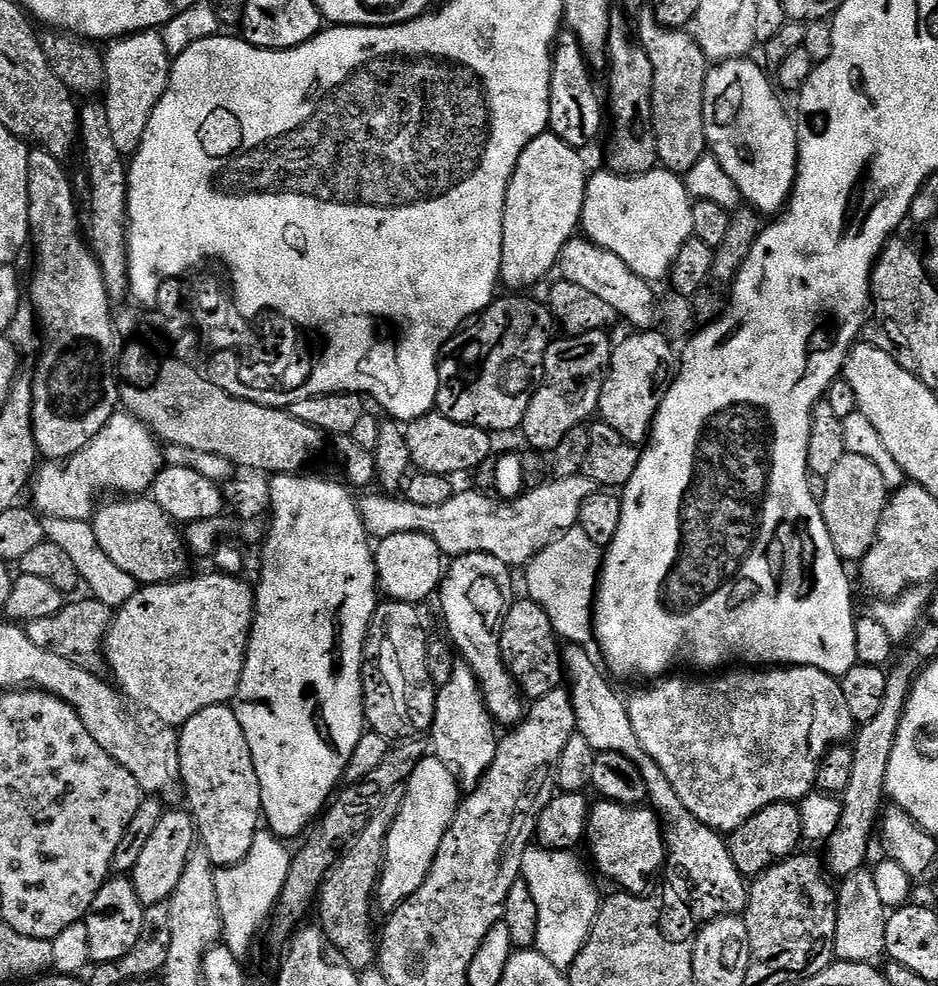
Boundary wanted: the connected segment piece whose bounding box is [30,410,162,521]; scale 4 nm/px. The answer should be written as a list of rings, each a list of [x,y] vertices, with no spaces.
[[[118,410],[82,451],[69,456],[67,460],[41,463],[31,481],[30,496],[32,492],[36,499],[35,511],[41,517],[91,521],[101,499],[100,492],[123,494],[128,498],[144,496],[151,489],[161,467],[162,448],[154,439],[152,429],[137,416]]]

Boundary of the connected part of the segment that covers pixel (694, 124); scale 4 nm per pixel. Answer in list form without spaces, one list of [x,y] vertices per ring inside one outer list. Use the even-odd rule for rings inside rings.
[[[651,10],[639,13],[640,32],[638,28],[638,43],[646,50],[646,58],[654,66],[654,90],[652,91],[652,121],[654,134],[658,142],[658,161],[668,171],[686,174],[709,151],[710,145],[706,138],[704,125],[704,87],[708,77],[710,62],[706,54],[698,46],[695,35],[691,31],[679,28],[667,28],[656,20]]]

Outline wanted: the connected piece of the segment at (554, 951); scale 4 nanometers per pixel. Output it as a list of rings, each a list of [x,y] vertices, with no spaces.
[[[530,846],[526,854],[522,854],[520,867],[520,875],[530,886],[530,894],[534,894],[534,903],[538,905],[535,951],[541,952],[546,962],[561,970],[571,968],[574,958],[578,958],[592,933],[602,903],[601,893],[596,893],[595,882],[588,877],[576,854],[572,850]]]

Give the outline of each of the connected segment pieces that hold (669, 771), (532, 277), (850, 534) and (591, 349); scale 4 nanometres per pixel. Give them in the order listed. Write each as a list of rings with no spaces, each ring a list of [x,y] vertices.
[[[764,666],[759,670],[740,670],[744,672],[732,672],[736,670],[724,670],[719,674],[708,674],[705,680],[695,680],[692,674],[669,674],[663,678],[651,681],[649,688],[640,688],[631,697],[627,697],[628,717],[634,725],[634,734],[638,734],[638,742],[642,742],[642,748],[658,766],[662,766],[662,772],[674,790],[678,790],[678,798],[682,798],[682,804],[694,818],[698,818],[706,826],[715,828],[721,834],[731,834],[736,828],[742,826],[752,815],[758,814],[764,807],[772,803],[783,801],[799,802],[816,788],[816,769],[829,748],[851,741],[854,736],[854,721],[850,714],[850,706],[846,706],[846,698],[840,689],[837,677],[826,674],[817,668],[797,668],[795,666]]]
[[[551,132],[539,135],[524,147],[507,186],[503,208],[503,248],[500,279],[510,290],[538,283],[559,263],[565,243],[579,227],[588,169],[581,151]]]
[[[853,452],[847,453],[842,462],[830,470],[826,483],[826,498],[819,501],[826,530],[830,530],[830,542],[834,542],[834,550],[838,550],[841,560],[859,562],[864,559],[876,538],[884,505],[890,495],[888,483],[882,478],[882,470],[878,470],[870,458],[862,458]]]
[[[607,331],[587,332],[581,336],[565,335],[564,340],[553,339],[544,355],[542,379],[532,393],[532,401],[522,425],[529,449],[541,454],[551,453],[558,442],[570,434],[570,430],[581,427],[597,415],[604,377],[608,375],[614,347],[614,340],[608,335]]]

